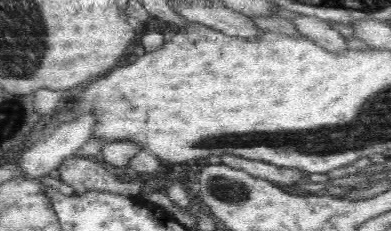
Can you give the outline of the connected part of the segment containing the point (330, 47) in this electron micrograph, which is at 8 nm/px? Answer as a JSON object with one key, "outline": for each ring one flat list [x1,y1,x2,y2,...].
{"outline":[[303,16,291,19,301,36,313,40,317,45,331,53,339,53,350,49,347,39,328,22,312,16]]}

